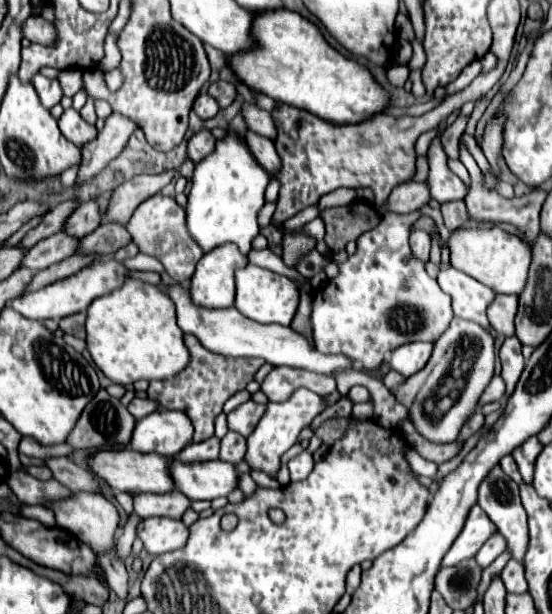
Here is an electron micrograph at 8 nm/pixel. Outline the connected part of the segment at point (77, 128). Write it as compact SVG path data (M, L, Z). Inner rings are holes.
M69 107L69 109L63 111L63 115L59 117L59 127L61 127L63 135L65 135L69 141L73 141L75 145L85 145L85 143L89 143L91 139L95 139L95 135L97 135L97 129L95 129L95 127L89 127L89 125L81 119L79 111L75 111L73 107Z

